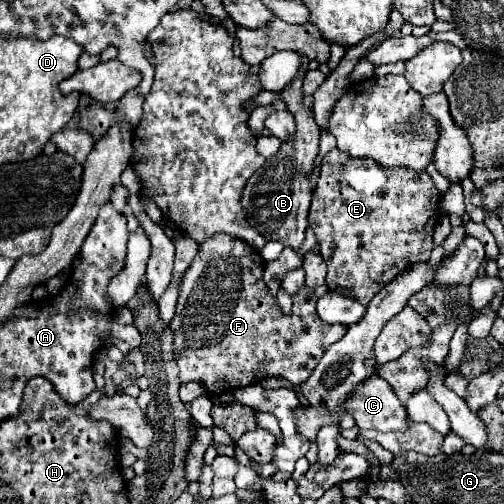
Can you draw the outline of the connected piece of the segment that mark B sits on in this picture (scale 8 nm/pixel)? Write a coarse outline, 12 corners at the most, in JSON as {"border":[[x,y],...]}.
{"border":[[303,74],[281,100],[297,130],[249,178],[243,208],[265,240],[299,250],[319,126]]}

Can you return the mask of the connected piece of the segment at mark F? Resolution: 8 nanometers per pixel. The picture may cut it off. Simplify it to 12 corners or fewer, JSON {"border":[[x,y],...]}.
{"border":[[201,244],[169,324],[183,384],[299,386],[345,326],[305,286],[283,314],[261,254]]}

